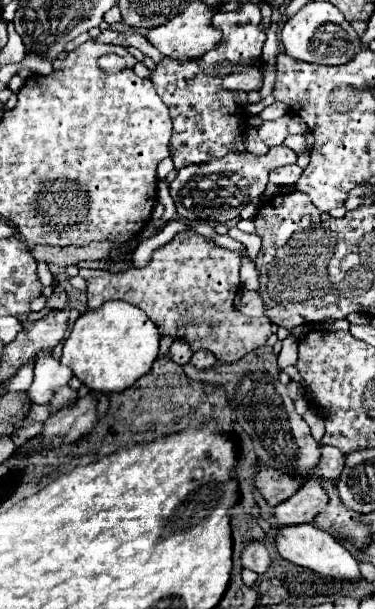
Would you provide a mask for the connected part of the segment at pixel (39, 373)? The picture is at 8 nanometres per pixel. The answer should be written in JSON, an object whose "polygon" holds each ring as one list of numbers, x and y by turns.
{"polygon":[[38,354,34,366,34,382,28,388,28,396,34,404,48,404,56,392,56,388,66,386,72,378,72,370,62,366,50,354]]}

